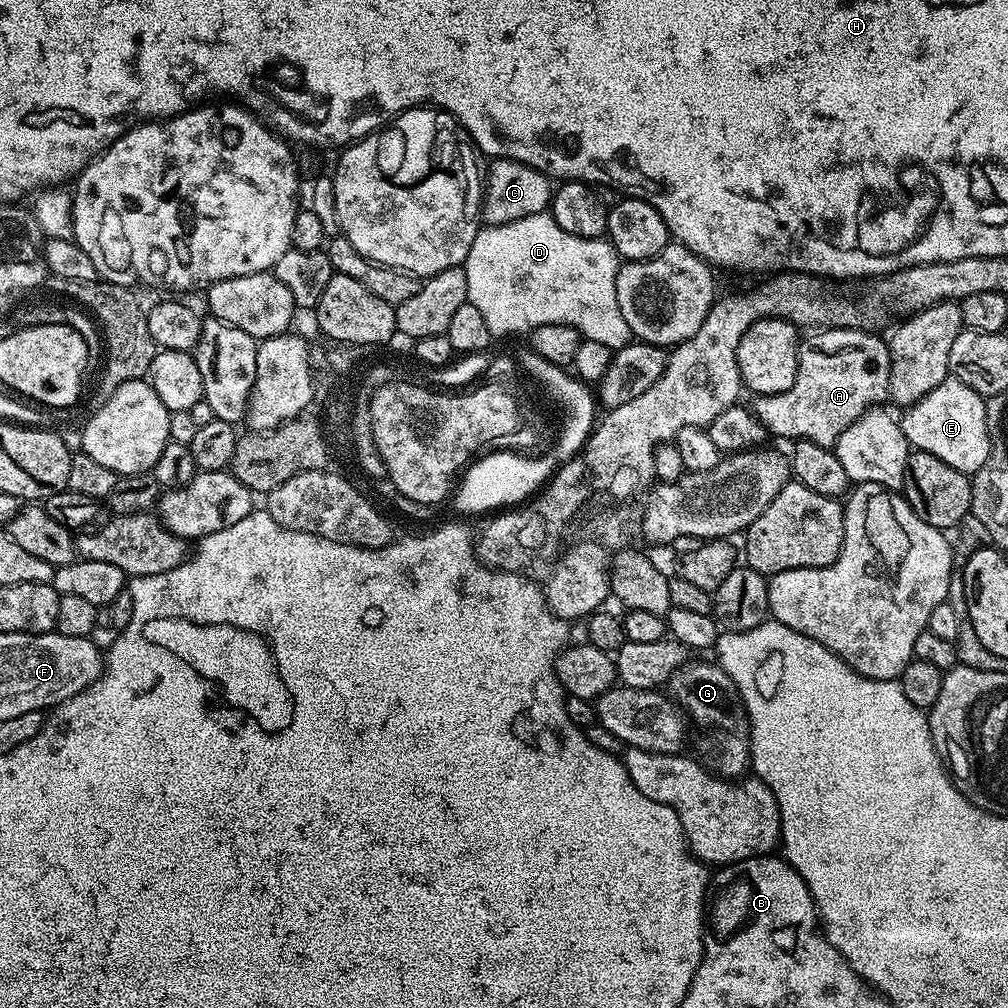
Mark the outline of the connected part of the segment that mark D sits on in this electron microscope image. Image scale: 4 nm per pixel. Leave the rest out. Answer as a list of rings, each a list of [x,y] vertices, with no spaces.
[[[545,210],[530,214],[530,218],[518,218],[518,222],[481,227],[462,267],[466,274],[468,303],[478,306],[493,337],[512,336],[515,332],[528,334],[543,324],[565,324],[581,332],[583,339],[602,342],[602,346],[615,350],[624,348],[633,339],[626,318],[622,318],[622,310],[618,310],[616,275],[621,263],[611,240],[587,240],[566,234],[566,230],[554,222],[551,211]]]

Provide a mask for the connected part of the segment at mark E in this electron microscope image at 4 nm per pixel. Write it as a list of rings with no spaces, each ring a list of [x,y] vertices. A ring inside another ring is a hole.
[[[955,378],[942,381],[899,417],[900,429],[915,451],[925,451],[965,474],[974,474],[989,463],[994,444],[988,433],[985,397]]]

